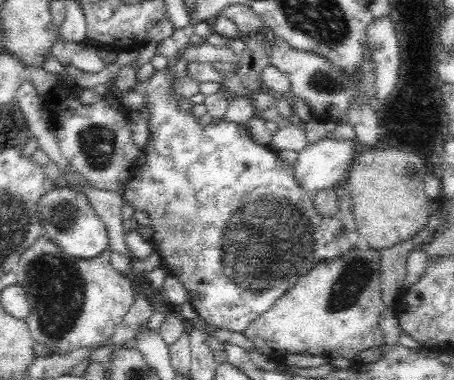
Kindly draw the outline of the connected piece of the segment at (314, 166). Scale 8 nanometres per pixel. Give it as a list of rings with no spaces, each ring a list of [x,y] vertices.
[[[330,136],[319,139],[318,141],[306,145],[302,152],[298,153],[294,164],[295,178],[299,186],[304,188],[310,195],[316,195],[320,190],[336,188],[343,184],[348,168],[354,162],[355,152],[359,149],[356,142],[352,139],[337,140]]]

